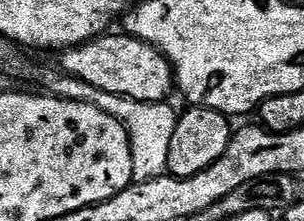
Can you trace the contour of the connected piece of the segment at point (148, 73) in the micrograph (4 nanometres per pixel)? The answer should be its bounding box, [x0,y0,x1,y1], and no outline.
[60,35,176,102]

